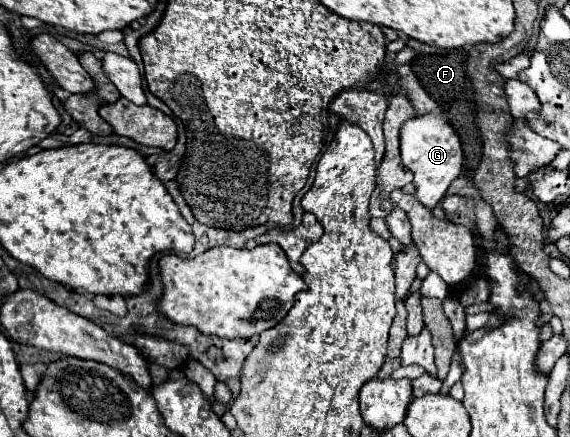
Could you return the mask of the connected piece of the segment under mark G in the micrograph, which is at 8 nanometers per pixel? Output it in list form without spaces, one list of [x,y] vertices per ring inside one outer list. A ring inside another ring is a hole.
[[[418,115],[408,121],[400,131],[400,153],[402,163],[414,173],[416,197],[426,209],[434,209],[446,195],[450,183],[460,175],[462,169],[462,145],[452,125],[440,115]]]

